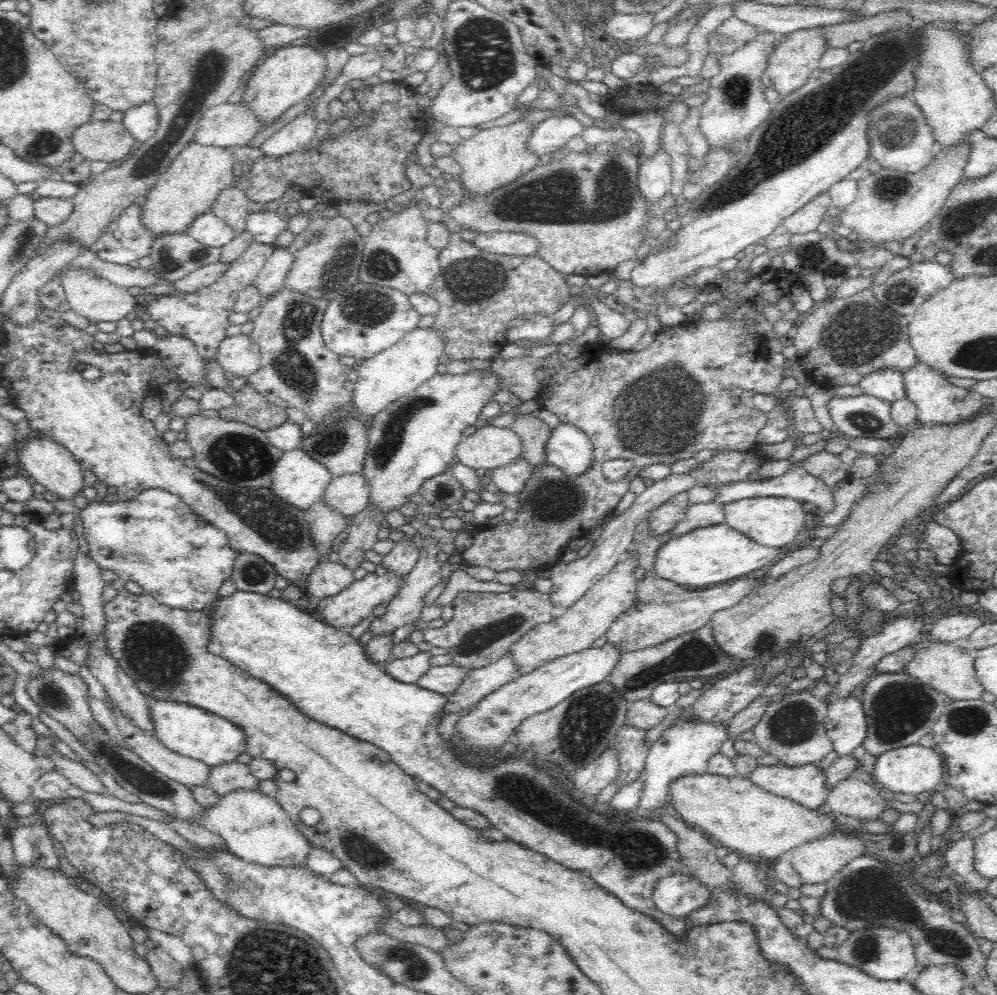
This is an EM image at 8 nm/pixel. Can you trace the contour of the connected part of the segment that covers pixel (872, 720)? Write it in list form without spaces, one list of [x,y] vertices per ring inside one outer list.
[[[907,672],[880,673],[870,678],[862,692],[861,703],[867,720],[867,734],[863,741],[866,753],[877,758],[890,750],[919,744],[920,739],[933,732],[946,705],[952,702],[945,694],[924,684]]]

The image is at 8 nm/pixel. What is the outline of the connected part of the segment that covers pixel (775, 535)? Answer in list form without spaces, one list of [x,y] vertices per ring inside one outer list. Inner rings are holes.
[[[778,497],[748,498],[723,507],[725,524],[747,538],[766,547],[792,548],[806,522],[806,513],[800,502]]]

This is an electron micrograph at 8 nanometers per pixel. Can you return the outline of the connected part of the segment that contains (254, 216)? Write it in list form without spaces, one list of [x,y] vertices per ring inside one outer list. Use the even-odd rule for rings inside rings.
[[[262,210],[248,213],[245,230],[250,233],[253,242],[274,244],[281,232],[287,229],[287,221],[278,217],[274,211]]]

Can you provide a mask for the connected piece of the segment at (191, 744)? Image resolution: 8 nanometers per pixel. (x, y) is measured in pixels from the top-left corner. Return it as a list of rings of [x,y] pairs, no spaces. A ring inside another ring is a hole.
[[[148,698],[148,711],[152,721],[152,732],[158,741],[173,753],[203,762],[209,767],[236,761],[236,757],[245,753],[244,733],[228,719],[220,718],[186,702],[159,698]]]

